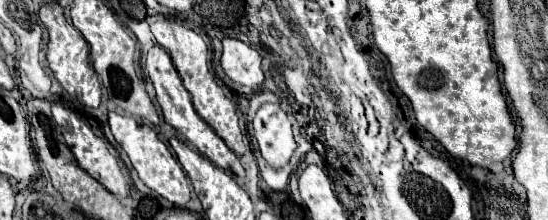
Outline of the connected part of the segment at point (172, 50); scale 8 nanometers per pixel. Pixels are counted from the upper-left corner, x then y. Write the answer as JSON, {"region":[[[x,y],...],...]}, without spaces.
{"region":[[[159,19],[159,21],[151,23],[151,33],[155,35],[155,41],[163,49],[169,49],[169,55],[173,59],[173,65],[175,65],[177,73],[179,73],[185,89],[191,93],[195,111],[213,127],[213,131],[227,143],[227,147],[241,157],[245,153],[245,139],[243,139],[243,133],[241,133],[241,127],[239,127],[237,107],[223,93],[223,89],[215,81],[215,75],[211,73],[209,59],[207,59],[209,49],[205,45],[205,41],[193,29],[187,29],[187,27],[179,25],[177,21],[171,21],[171,19]]]}

